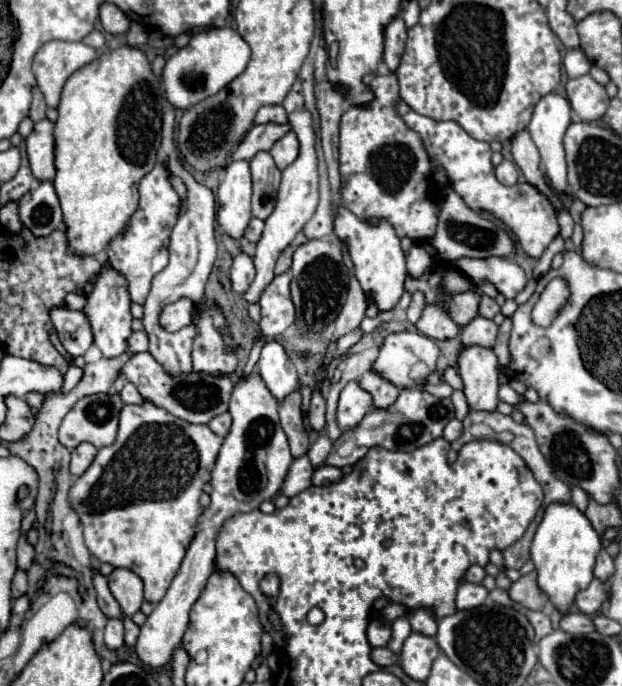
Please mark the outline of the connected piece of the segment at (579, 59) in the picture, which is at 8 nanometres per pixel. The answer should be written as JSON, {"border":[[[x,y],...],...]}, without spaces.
{"border":[[[571,49],[571,51],[567,51],[567,55],[563,59],[563,67],[565,67],[565,71],[567,71],[569,77],[581,77],[581,75],[589,73],[591,63],[583,55],[581,49]]]}

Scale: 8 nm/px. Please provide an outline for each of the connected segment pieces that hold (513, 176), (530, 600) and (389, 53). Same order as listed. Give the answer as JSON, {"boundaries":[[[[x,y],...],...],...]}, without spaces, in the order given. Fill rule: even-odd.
{"boundaries":[[[[503,159],[503,163],[495,167],[495,175],[503,185],[515,185],[519,179],[519,167],[513,161]]],[[[531,571],[527,575],[523,575],[519,581],[515,581],[509,589],[509,597],[533,611],[541,611],[545,607],[545,603],[549,601],[547,595],[539,589],[537,585],[537,571]]],[[[397,17],[385,29],[385,57],[383,57],[385,67],[393,73],[399,67],[399,61],[401,61],[401,55],[405,49],[405,41],[407,41],[407,27],[405,27],[403,19]]]]}

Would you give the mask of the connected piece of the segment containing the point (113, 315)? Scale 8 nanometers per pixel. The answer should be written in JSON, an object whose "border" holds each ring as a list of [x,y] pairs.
{"border":[[[103,263],[105,269],[99,275],[99,281],[93,285],[93,291],[87,295],[87,303],[83,307],[83,313],[87,315],[93,331],[93,343],[101,349],[103,357],[113,359],[119,357],[121,353],[127,351],[127,339],[133,333],[131,323],[131,301],[129,301],[129,291],[127,291],[127,281],[119,273],[115,273],[107,263]]]}

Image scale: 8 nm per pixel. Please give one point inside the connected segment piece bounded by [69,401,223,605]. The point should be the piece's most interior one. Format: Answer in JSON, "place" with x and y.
{"place":[138,503]}

